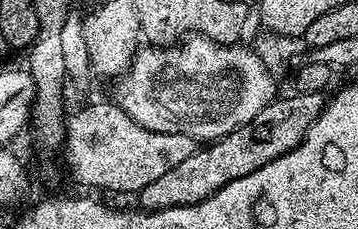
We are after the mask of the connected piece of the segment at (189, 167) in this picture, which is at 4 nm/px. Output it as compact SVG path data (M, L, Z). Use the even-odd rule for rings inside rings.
M320 91L294 93L291 99L275 98L273 103L260 109L252 121L240 125L221 139L199 146L186 161L180 161L174 169L145 185L137 192L137 206L151 212L169 207L187 207L204 201L209 195L224 189L224 185L240 177L248 177L248 173L256 173L256 169L276 161L276 157L288 153L293 147L298 147L316 117L320 117L323 106L324 95Z

